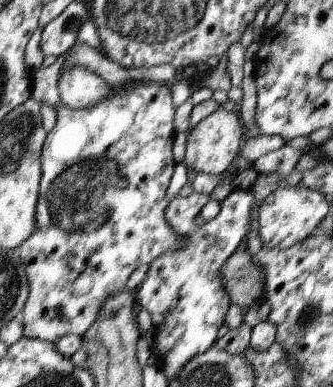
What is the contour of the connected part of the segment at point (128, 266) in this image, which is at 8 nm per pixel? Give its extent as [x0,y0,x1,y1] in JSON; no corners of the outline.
[18,81,187,344]

